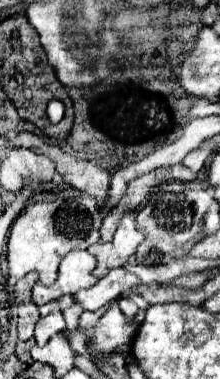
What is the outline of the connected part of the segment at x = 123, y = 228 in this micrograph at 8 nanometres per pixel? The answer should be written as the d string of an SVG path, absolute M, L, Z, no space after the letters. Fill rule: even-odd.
M125 214L115 232L115 238L111 242L93 244L89 248L89 252L97 258L97 268L93 270L93 274L97 278L103 278L109 270L123 266L129 260L129 256L135 254L137 246L143 242L143 238L145 236L135 228L133 214Z

